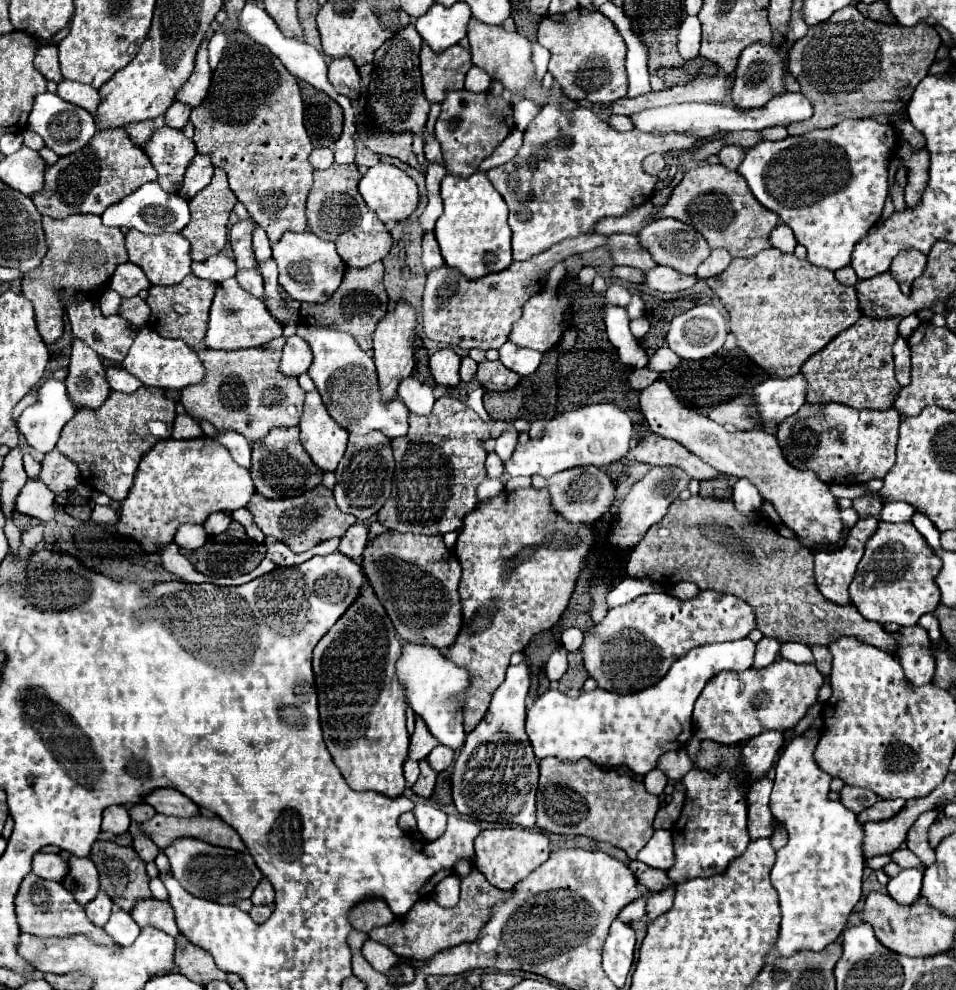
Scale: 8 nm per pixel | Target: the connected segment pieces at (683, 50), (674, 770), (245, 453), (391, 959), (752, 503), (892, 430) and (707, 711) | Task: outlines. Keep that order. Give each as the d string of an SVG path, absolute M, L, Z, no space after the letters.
M688 16L678 32L678 52L684 60L692 60L700 50L700 22L696 16Z
M684 748L680 750L672 750L672 752L664 752L658 762L656 768L662 770L666 774L668 780L680 780L684 774L688 774L692 770L692 760L686 754Z
M200 420L198 424L200 424L200 428L204 430L206 436L214 438L225 448L228 448L232 458L234 458L240 466L250 468L250 454L252 454L252 448L250 448L250 442L248 442L244 436L240 436L240 434L236 434L236 432L232 430L217 433L216 430L214 430L214 426L212 426L210 422L206 422L206 420Z
M366 940L362 946L362 954L376 972L388 972L398 962L398 956L388 946L376 940Z
M738 480L732 488L732 500L736 504L736 510L740 510L742 514L750 514L750 512L758 512L762 508L762 496L756 490L754 484L750 484L748 480Z
M828 402L828 404L804 404L798 414L788 416L784 422L778 424L776 438L780 442L784 458L798 470L812 470L822 482L826 484L846 484L858 486L872 478L884 478L888 470L894 466L896 458L896 438L898 438L898 424L900 414L896 408L888 410L856 410L844 404Z
M778 658L764 670L744 670L736 674L719 673L712 678L694 706L694 736L708 738L722 744L738 744L758 736L764 730L790 730L816 702L818 688L824 684L824 676L816 666L794 664Z

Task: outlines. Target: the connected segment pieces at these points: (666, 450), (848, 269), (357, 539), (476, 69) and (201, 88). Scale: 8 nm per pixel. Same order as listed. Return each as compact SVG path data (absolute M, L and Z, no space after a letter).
M648 432L636 444L636 448L628 452L626 458L652 466L678 466L686 470L694 480L712 480L720 476L716 468L702 462L698 456L690 454L690 450L686 450L682 444L668 438L660 438L652 432Z
M844 266L844 268L836 270L834 274L836 274L838 282L842 282L842 284L848 284L848 286L854 286L854 284L858 282L858 276L856 276L856 272L852 270L852 266Z
M356 522L354 526L348 528L348 532L344 534L342 542L340 542L340 552L352 560L360 560L362 552L368 544L368 526L364 526L362 522Z
M472 66L470 72L466 74L464 87L470 88L470 90L476 90L476 92L488 90L490 88L490 80L492 78L488 76L486 70L482 70L480 66Z
M204 44L204 46L200 46L200 50L196 54L194 72L190 74L188 82L184 84L184 90L180 90L180 94L176 94L176 100L188 102L190 106L198 106L204 100L204 94L208 94L210 78L212 78L212 72L208 66L208 50Z

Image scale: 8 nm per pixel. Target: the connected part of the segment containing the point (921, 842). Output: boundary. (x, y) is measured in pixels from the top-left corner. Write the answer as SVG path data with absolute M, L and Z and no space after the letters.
M928 810L928 812L920 814L920 818L908 830L908 838L906 838L908 848L920 858L920 862L924 866L930 866L934 862L934 850L932 850L932 846L928 842L928 830L934 824L936 816L938 816L936 810Z

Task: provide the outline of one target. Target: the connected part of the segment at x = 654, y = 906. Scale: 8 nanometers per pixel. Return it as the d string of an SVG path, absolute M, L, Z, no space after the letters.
M672 884L672 886L666 886L660 892L652 892L652 895L646 899L646 913L650 920L662 916L664 912L668 912L672 908L674 890L676 890L676 886Z

